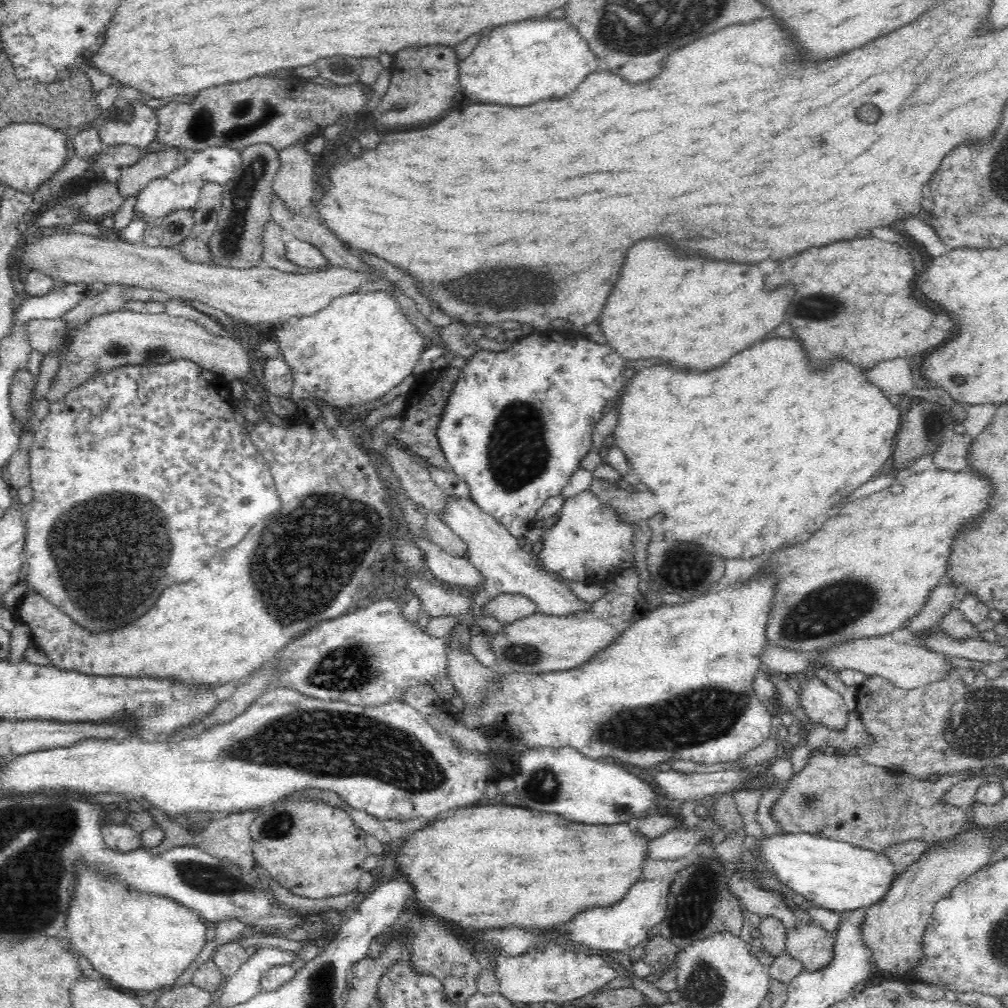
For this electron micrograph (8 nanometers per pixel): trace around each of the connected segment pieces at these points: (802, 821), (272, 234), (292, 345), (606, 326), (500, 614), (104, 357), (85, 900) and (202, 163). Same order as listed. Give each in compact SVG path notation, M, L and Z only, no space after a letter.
M812 752L805 767L795 773L773 807L772 815L782 826L782 833L808 833L883 852L889 846L910 840L937 842L949 839L968 826L964 808L943 804L950 788L966 778L964 774L944 774L937 781L930 782L899 774L889 767L856 770L856 766L858 755L856 758L855 753Z
M268 221L264 225L264 234L262 241L264 242L264 251L262 253L262 264L270 266L282 272L291 272L296 274L306 274L314 269L304 268L300 265L292 263L286 256L286 246L284 239L284 230L276 221Z
M374 290L372 292L366 293L352 293L344 294L344 296L338 296L334 298L331 304L320 310L317 314L306 316L303 318L293 317L286 322L281 323L280 329L272 329L270 331L272 339L276 340L280 348L280 356L290 365L292 369L293 387L291 393L289 394L289 399L293 402L306 399L322 399L327 402L328 406L331 408L343 408L346 409L350 406L362 406L366 402L375 401L382 398L385 394L388 394L390 390L394 388L401 388L402 390L407 386L407 383L413 378L414 368L422 356L422 352L426 349L429 342L426 336L419 332L414 324L408 321L408 318L402 313L402 308L396 298L391 292Z
M664 238L642 240L628 252L622 276L600 316L600 326L608 344L614 346L622 358L664 358L676 366L710 370L756 340L762 340L784 322L786 308L796 290L794 286L786 286L776 292L766 292L764 276L766 274L762 274L758 266L686 256L680 250L674 250Z
M512 593L494 596L488 604L482 606L482 609L484 609L484 617L493 616L504 625L537 613L536 605L532 600L522 594Z
M120 310L110 314L102 314L90 318L90 322L84 323L77 329L68 329L66 322L60 319L36 320L26 324L26 339L36 352L46 355L48 352L56 352L67 348L66 358L62 358L60 368L54 376L50 390L45 398L49 402L56 402L64 398L70 390L80 386L82 382L90 380L96 372L106 372L118 366L136 366L136 364L166 364L170 360L185 358L194 361L198 366L211 370L222 375L228 382L244 378L250 372L250 349L242 343L242 339L227 336L212 335L204 327L187 318L175 318L168 316L165 312L162 314L140 314L140 312L130 312L130 310Z
M78 861L76 865L75 883L71 888L66 916L66 928L71 934L68 940L76 952L87 958L114 987L147 991L172 987L207 942L208 923L192 909L170 897L144 893L134 887L122 885L116 879L104 879L94 867L88 867L84 861Z
M226 146L205 148L191 153L189 161L167 176L154 179L137 196L134 206L134 217L125 228L119 230L120 240L129 244L144 244L146 226L150 220L164 218L176 210L193 210L196 207L198 195L204 183L224 185L236 174L236 169L242 162L240 150Z

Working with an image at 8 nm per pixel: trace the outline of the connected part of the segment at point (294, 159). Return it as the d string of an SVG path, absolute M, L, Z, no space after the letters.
M304 143L288 146L278 151L280 168L273 180L271 191L278 199L290 207L292 212L302 212L314 196L316 166L314 155L304 149Z

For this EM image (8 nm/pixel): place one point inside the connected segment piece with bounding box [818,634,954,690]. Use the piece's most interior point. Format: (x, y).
(907, 666)

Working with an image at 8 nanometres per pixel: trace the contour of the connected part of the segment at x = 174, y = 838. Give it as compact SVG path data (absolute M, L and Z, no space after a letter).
M149 808L149 812L155 822L166 830L166 838L163 838L160 846L156 848L144 847L144 849L150 852L156 851L156 853L161 853L177 846L196 847L211 854L214 858L218 858L218 860L222 862L236 864L242 872L252 872L252 868L256 862L253 851L253 840L249 828L252 821L258 818L260 810L238 811L232 813L229 818L211 821L211 824L199 834L194 834L193 832L190 834L190 832L186 832L184 828L180 828L180 826L174 822L174 818L167 816L167 814L158 811L156 808Z

